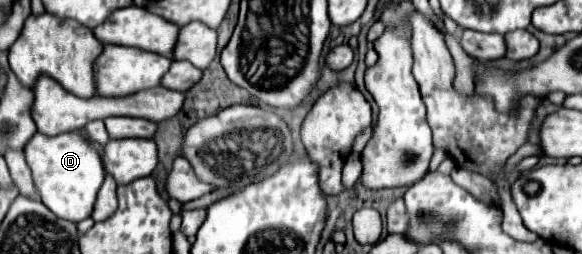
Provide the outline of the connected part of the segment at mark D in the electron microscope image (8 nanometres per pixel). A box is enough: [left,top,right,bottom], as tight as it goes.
[25,132,105,222]

